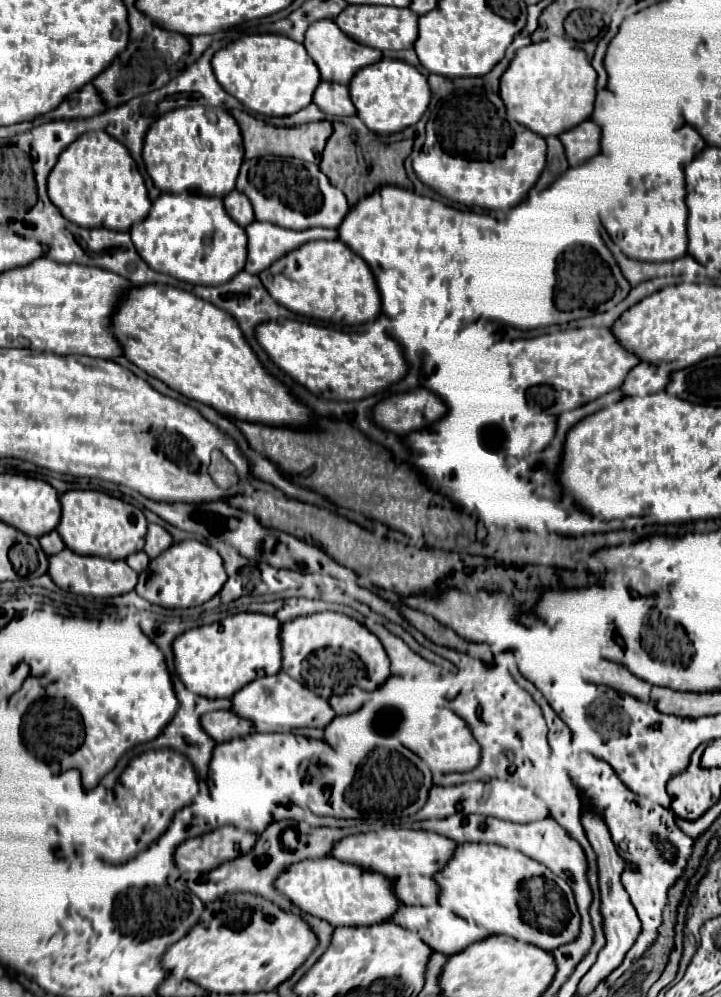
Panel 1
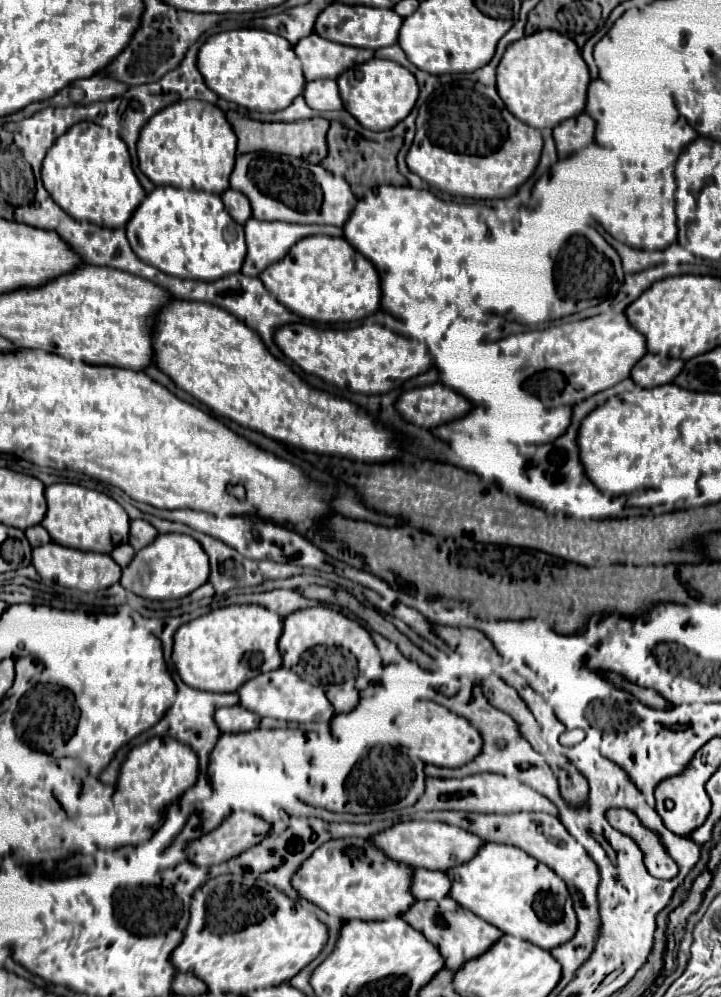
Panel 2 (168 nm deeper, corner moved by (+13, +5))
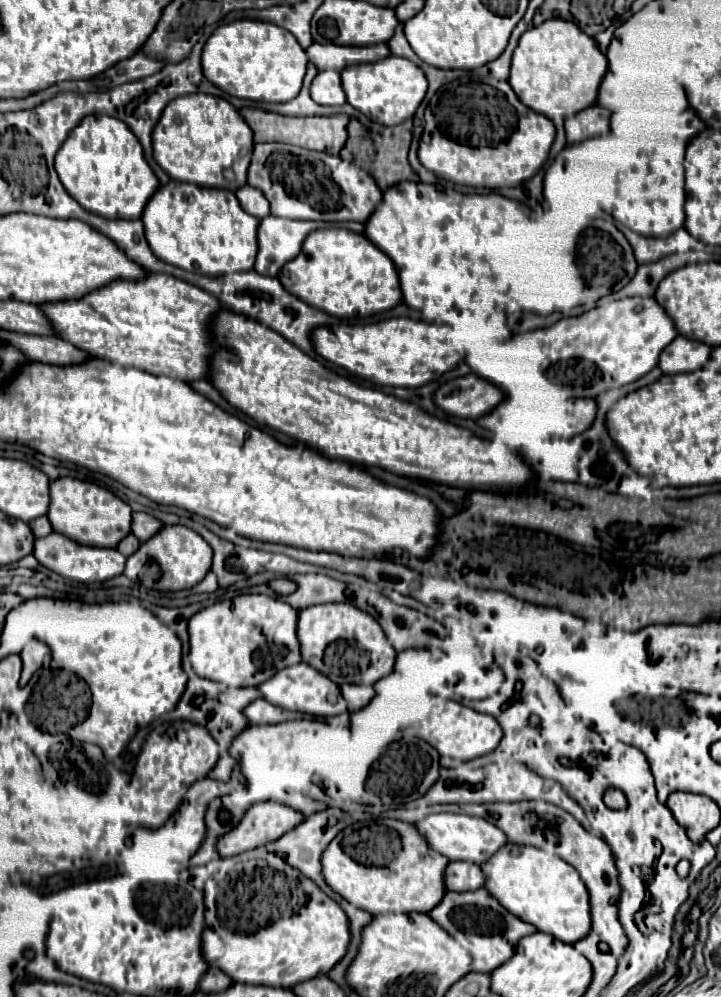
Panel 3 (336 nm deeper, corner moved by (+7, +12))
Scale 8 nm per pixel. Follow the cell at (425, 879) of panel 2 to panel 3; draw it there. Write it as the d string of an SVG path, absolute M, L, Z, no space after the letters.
M451 861L445 873L447 891L469 891L485 885L485 873L479 865L469 861Z

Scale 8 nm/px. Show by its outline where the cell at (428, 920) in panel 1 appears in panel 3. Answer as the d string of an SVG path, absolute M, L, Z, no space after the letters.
M485 889L465 893L449 891L429 915L469 951L473 957L473 969L479 973L493 973L497 967L507 963L513 957L519 939L537 931L535 925L521 921L505 907L501 907L499 901Z

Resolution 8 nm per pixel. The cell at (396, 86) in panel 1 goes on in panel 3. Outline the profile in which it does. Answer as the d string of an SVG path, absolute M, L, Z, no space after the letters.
M397 55L343 69L341 85L347 95L347 103L381 125L399 125L405 119L411 119L427 93L427 79L423 71L409 59Z

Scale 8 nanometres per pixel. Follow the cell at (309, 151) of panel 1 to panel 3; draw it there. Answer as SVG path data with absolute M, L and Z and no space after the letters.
M241 109L243 119L255 133L255 143L267 143L267 141L287 141L289 145L301 145L303 149L323 151L339 155L341 147L347 141L347 115L329 115L329 117L285 117L277 113L267 113L263 109Z

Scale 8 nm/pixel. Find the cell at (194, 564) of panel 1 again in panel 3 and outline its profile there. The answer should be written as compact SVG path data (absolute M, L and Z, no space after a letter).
M167 525L161 527L159 533L155 533L149 541L141 543L137 553L133 553L127 559L125 575L149 589L157 591L179 591L179 589L189 589L197 585L205 573L211 569L211 557L213 551L209 545L203 541L199 533L185 525Z

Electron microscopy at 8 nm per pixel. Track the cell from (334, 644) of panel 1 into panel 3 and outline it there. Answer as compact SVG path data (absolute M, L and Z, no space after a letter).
M323 603L299 611L299 641L303 661L319 673L325 673L337 685L373 685L393 671L397 657L381 625L351 603Z

